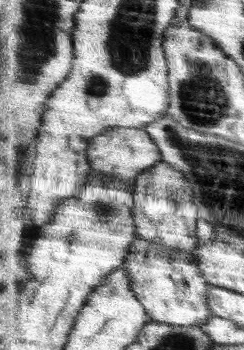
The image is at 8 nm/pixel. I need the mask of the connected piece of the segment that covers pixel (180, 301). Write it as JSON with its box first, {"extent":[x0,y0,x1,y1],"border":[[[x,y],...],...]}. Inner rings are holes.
{"extent":[124,237,215,326],"border":[[[140,237],[131,247],[131,254],[124,263],[124,271],[130,273],[132,291],[147,307],[151,321],[174,326],[204,326],[215,312],[210,307],[212,284],[199,267],[197,250],[178,250],[168,245],[148,241]]]}

